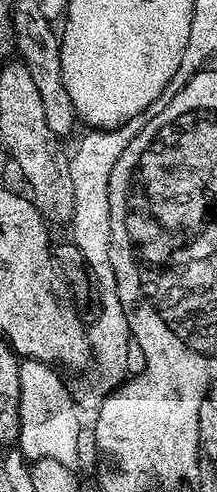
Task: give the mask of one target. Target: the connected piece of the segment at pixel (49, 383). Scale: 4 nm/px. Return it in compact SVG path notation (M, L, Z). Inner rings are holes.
M21 360L18 371L18 383L20 384L20 439L19 448L26 451L29 458L49 457L58 459L58 463L66 463L75 466L78 459L78 419L73 405L74 397L64 386L64 381L59 377L53 366L44 361Z

